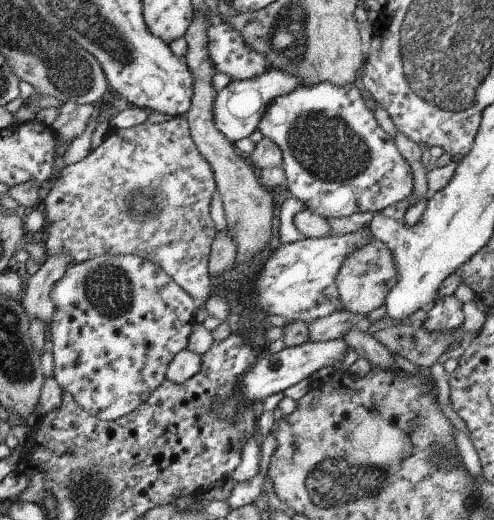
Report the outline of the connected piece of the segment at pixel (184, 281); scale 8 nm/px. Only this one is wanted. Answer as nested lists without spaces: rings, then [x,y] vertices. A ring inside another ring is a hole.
[[[177,116],[162,124],[143,122],[142,124],[127,128],[115,129],[107,133],[103,143],[91,150],[89,154],[81,161],[65,166],[61,174],[53,183],[53,187],[45,197],[42,207],[44,214],[49,221],[49,230],[47,235],[46,253],[48,256],[59,254],[68,254],[70,263],[79,264],[95,258],[99,255],[108,256],[126,256],[134,255],[158,265],[179,287],[182,287],[198,304],[204,304],[210,297],[212,280],[209,279],[208,261],[210,258],[212,241],[216,236],[216,225],[210,216],[210,205],[212,195],[216,191],[216,181],[213,170],[207,163],[207,160],[199,153],[196,143],[190,134],[188,119],[185,116]]]

